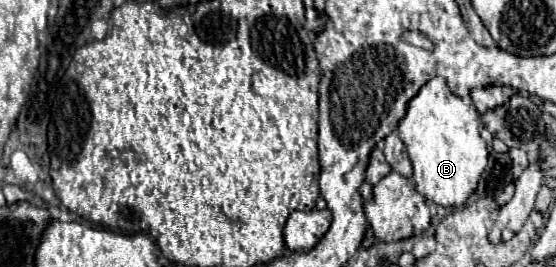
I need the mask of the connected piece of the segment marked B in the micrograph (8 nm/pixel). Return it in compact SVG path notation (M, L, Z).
M442 77L428 81L408 103L408 113L398 125L400 139L408 147L414 165L416 191L442 207L458 207L478 187L488 163L488 149L478 133L480 113L456 97Z

